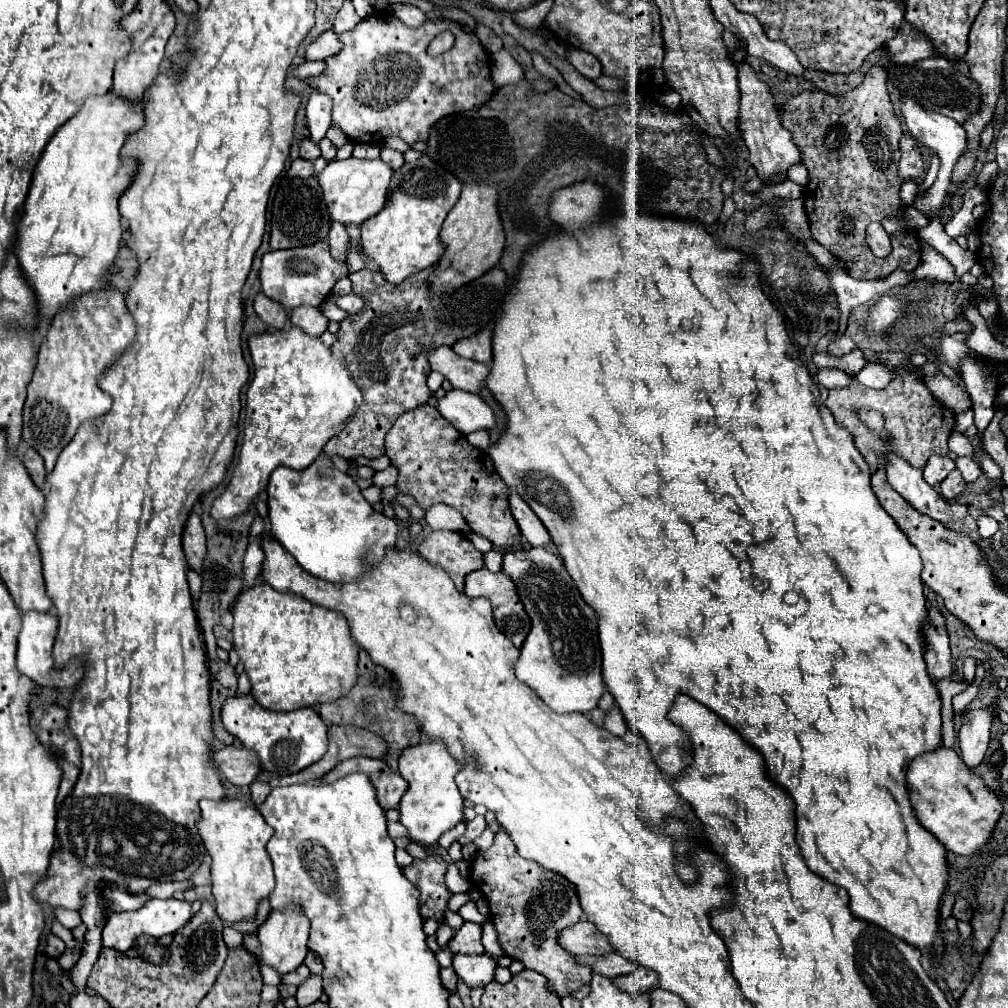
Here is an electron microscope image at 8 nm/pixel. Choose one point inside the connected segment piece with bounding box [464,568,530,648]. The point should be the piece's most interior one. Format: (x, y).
(509, 614)

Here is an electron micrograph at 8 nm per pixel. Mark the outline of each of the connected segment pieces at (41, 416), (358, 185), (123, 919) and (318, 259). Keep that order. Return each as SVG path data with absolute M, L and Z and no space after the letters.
M108 286L104 292L92 292L92 296L84 296L80 304L76 304L76 316L58 316L56 324L48 328L40 350L38 350L38 364L34 368L34 376L28 384L28 398L24 404L24 426L22 426L22 440L36 448L38 454L46 462L46 470L50 472L56 462L56 454L72 440L76 430L86 420L96 420L112 408L110 396L98 386L102 374L126 352L136 338L136 322L130 314L124 294L118 288Z
M334 160L330 162L318 176L320 186L324 190L326 206L330 210L330 218L344 224L362 224L370 216L378 214L388 200L388 186L394 170L384 160Z
M168 898L168 900L148 900L140 910L134 912L112 912L106 920L106 926L102 930L102 942L108 948L116 948L118 952L128 952L136 940L140 936L152 936L152 938L160 938L166 934L174 934L176 930L184 928L184 924L188 924L192 920L192 912L190 912L190 904L186 900L176 900L176 898Z
M328 242L314 244L312 248L268 252L264 254L262 266L260 266L260 282L262 282L264 294L280 302L288 310L294 310L298 306L320 306L328 298L332 286L342 276L348 276L348 264L334 262L334 258L330 256Z

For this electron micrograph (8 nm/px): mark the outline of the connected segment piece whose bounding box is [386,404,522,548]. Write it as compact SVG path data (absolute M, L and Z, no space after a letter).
M426 404L400 416L386 436L386 454L400 470L396 482L400 492L414 496L424 510L436 502L456 508L470 530L488 538L496 548L510 548L522 540L520 528L508 508L510 488L494 470L490 456L470 446L466 436L456 432L436 408Z

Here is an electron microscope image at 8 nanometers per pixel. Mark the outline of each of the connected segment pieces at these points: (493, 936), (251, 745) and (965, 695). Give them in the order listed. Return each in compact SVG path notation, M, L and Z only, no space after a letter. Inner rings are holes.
M490 922L482 926L482 944L488 954L492 954L496 958L502 956L502 946L498 944L498 932L494 930L494 926Z
M250 694L228 698L222 706L224 728L236 736L246 750L252 750L262 770L286 776L318 762L328 750L328 728L314 708L300 708L292 712L272 712L262 708Z
M977 661L976 677L967 690L956 695L952 699L954 714L965 709L967 706L978 694L978 689L983 679L985 678L986 670L982 662Z

